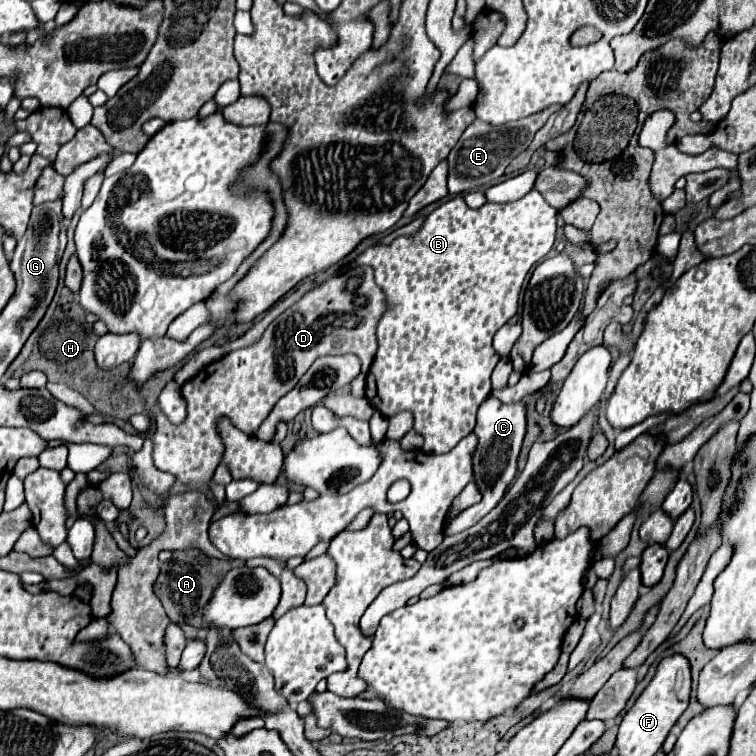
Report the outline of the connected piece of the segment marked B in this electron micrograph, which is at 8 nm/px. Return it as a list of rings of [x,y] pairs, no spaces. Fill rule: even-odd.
[[[531,190],[529,194],[525,194],[517,202],[485,204],[479,210],[471,210],[461,196],[455,196],[455,198],[447,200],[445,204],[441,204],[437,210],[433,210],[425,218],[421,230],[417,230],[415,234],[399,236],[399,238],[395,238],[387,246],[370,247],[353,261],[352,264],[354,266],[370,265],[373,267],[375,281],[378,286],[385,290],[387,300],[389,300],[389,310],[385,312],[385,316],[381,318],[381,322],[377,326],[377,344],[379,344],[379,348],[377,348],[377,358],[375,358],[375,362],[369,368],[369,374],[367,374],[365,396],[373,404],[373,408],[379,410],[383,416],[393,416],[397,412],[411,410],[413,416],[415,416],[415,430],[425,438],[423,452],[427,452],[427,454],[445,454],[453,446],[457,446],[461,438],[465,438],[467,434],[473,432],[477,408],[491,392],[491,380],[489,378],[491,378],[491,372],[493,372],[495,364],[499,362],[499,354],[493,350],[493,344],[491,344],[493,342],[493,334],[517,312],[519,292],[521,292],[523,280],[525,280],[527,272],[531,270],[531,266],[535,262],[539,262],[543,256],[547,256],[547,252],[553,248],[553,242],[555,242],[555,220],[557,220],[557,210],[551,208],[537,190]]]

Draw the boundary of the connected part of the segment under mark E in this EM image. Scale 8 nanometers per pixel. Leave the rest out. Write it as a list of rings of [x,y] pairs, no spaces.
[[[553,104],[529,118],[521,118],[503,126],[493,126],[493,124],[485,124],[481,120],[475,120],[459,138],[459,142],[453,146],[451,154],[447,156],[449,162],[449,192],[457,194],[457,192],[465,192],[483,184],[489,184],[493,180],[497,180],[503,170],[507,168],[509,160],[515,158],[519,152],[527,150],[535,132],[547,122],[547,118],[561,109],[561,104]]]

